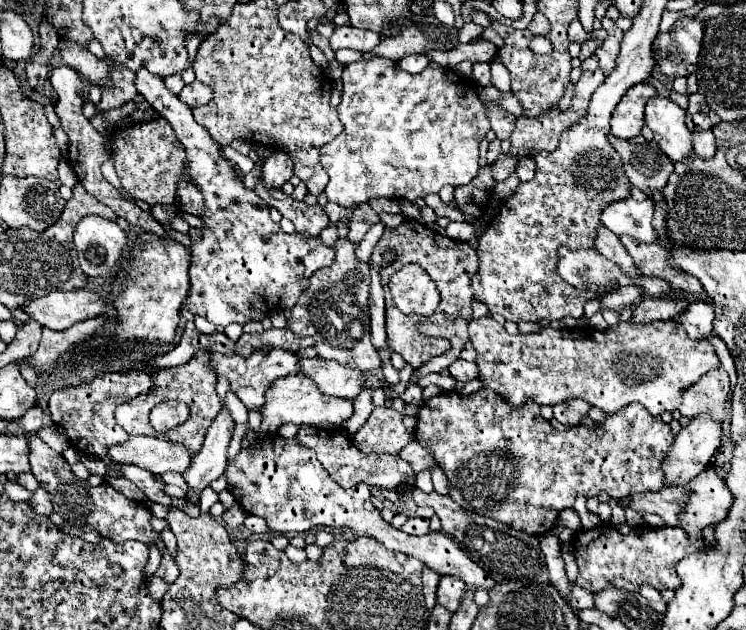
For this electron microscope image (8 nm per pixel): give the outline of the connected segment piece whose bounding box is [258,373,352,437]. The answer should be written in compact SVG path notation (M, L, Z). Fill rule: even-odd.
M298 373L298 375L288 375L288 377L278 379L272 385L272 389L268 389L268 401L262 407L262 415L264 415L262 427L258 431L260 437L276 433L278 427L284 425L284 423L334 429L334 427L340 427L342 421L346 421L352 415L352 401L324 395L310 377Z

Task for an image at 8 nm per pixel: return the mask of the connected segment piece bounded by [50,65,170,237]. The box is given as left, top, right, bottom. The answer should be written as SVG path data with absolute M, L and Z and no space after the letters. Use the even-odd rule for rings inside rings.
M66 65L54 67L52 73L50 73L50 83L52 83L54 91L58 93L58 101L56 101L56 105L54 105L54 111L56 111L58 119L60 119L62 129L66 131L66 135L68 135L68 139L70 139L70 145L68 145L68 161L70 161L70 165L72 165L78 181L82 183L82 187L84 187L90 195L94 195L98 201L102 201L104 205L108 205L118 217L126 219L130 225L142 227L144 231L152 231L152 233L162 235L162 237L170 237L170 235L162 229L162 225L160 225L150 213L142 211L142 209L136 207L132 201L126 201L126 199L118 193L118 189L114 189L114 187L104 179L104 175L102 175L102 171L100 171L100 165L102 165L106 159L110 159L110 153L108 153L108 149L106 149L106 137L100 135L100 133L92 127L92 123L84 117L84 113L82 113L82 105L84 105L84 83L82 83L80 75L78 75L74 69L66 67Z

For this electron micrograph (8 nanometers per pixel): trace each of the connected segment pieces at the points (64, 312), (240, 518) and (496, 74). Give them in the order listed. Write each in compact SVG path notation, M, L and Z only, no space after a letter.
M52 291L44 297L20 305L28 317L48 329L68 329L78 321L92 319L100 315L106 307L106 299L98 297L94 291Z
M234 503L228 511L222 513L222 521L230 529L238 529L244 523L244 517L246 517L246 511L238 503Z
M494 55L494 59L490 61L490 73L492 73L492 85L498 87L500 91L508 93L510 91L510 75L508 75L506 67L500 65L498 55Z

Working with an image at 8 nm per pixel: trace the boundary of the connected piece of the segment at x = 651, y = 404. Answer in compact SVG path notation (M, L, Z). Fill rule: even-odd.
M480 317L470 321L470 341L478 351L476 365L480 367L480 379L486 387L500 393L510 405L524 405L526 399L534 399L540 405L556 405L570 397L588 401L606 413L614 413L630 403L642 403L652 415L662 411L674 411L682 403L682 391L694 385L704 373L720 365L718 355L710 341L692 341L676 321L654 321L648 325L618 323L606 331L588 327L574 329L540 329L528 335L508 335L502 323L492 317Z

